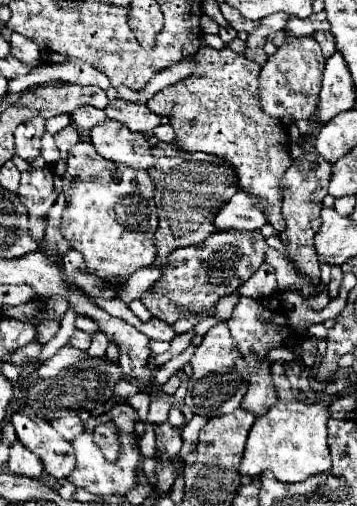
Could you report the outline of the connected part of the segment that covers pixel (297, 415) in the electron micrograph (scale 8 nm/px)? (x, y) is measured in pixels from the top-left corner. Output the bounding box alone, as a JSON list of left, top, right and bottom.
[239,362,332,482]

